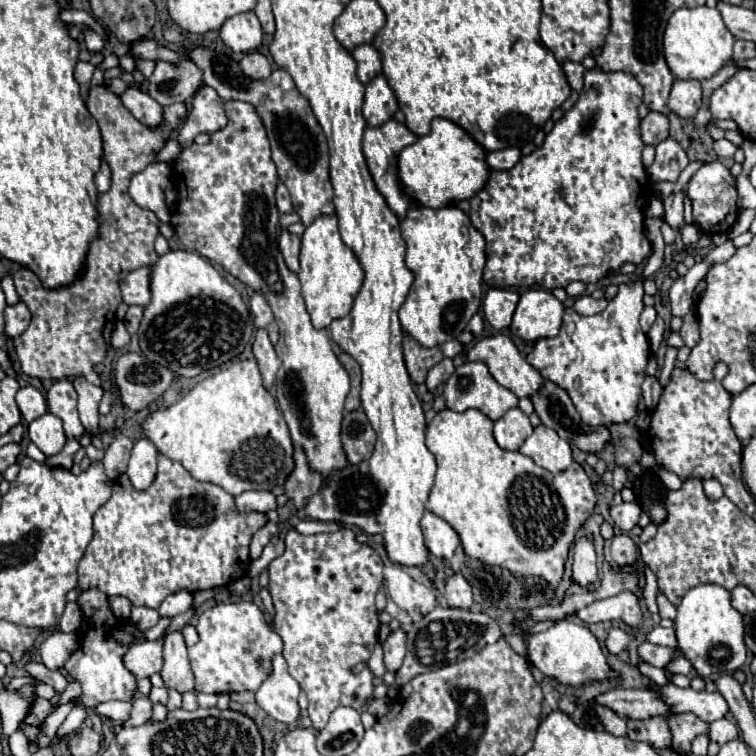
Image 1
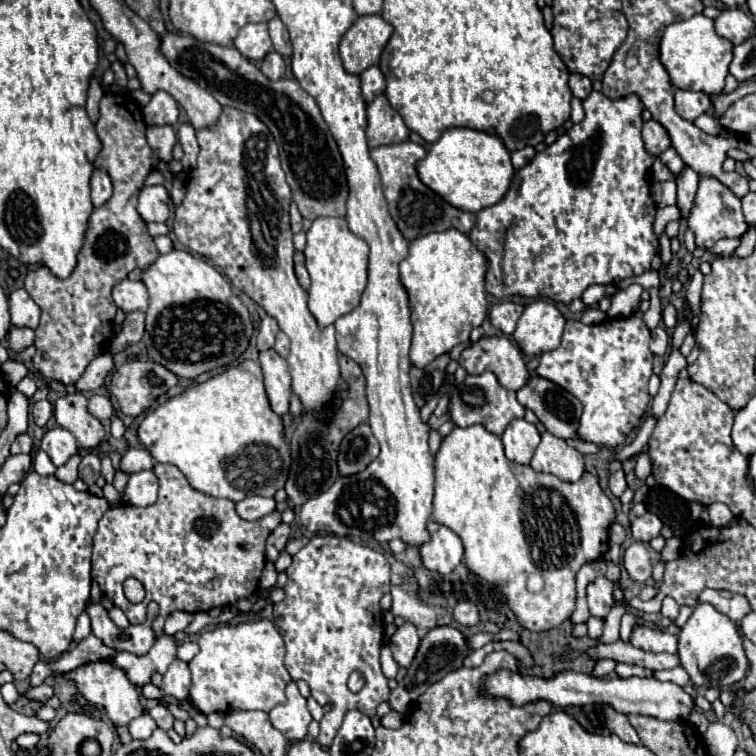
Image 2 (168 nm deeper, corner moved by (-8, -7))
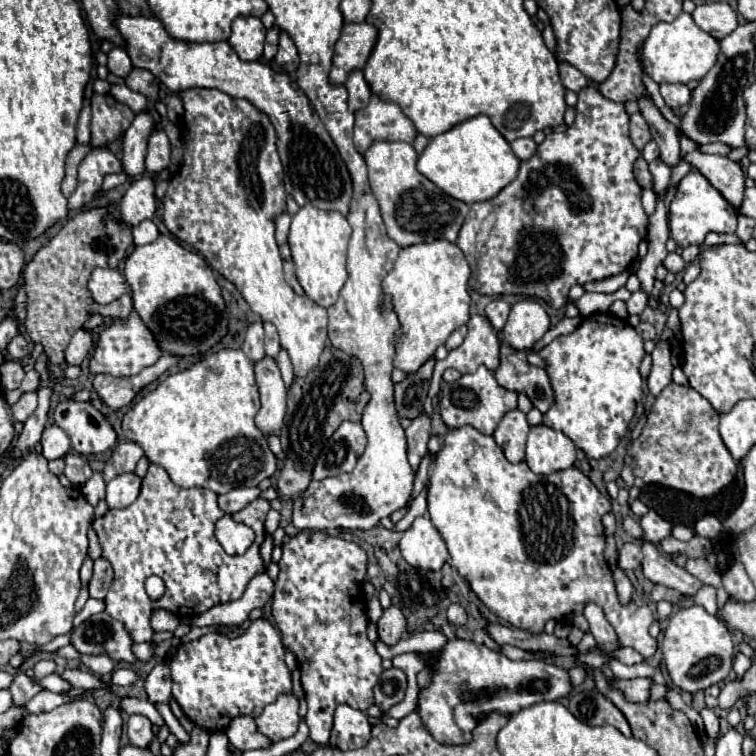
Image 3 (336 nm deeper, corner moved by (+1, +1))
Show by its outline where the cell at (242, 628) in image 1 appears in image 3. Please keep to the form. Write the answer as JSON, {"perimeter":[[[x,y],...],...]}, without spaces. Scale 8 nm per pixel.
{"perimeter":[[[254,620],[246,634],[240,638],[226,638],[216,632],[202,636],[200,640],[188,642],[176,650],[170,662],[172,670],[172,696],[184,710],[184,714],[200,728],[206,728],[210,734],[226,730],[232,718],[252,716],[258,718],[264,706],[272,704],[278,694],[292,694],[292,676],[284,664],[284,644],[280,632],[266,620]]]}

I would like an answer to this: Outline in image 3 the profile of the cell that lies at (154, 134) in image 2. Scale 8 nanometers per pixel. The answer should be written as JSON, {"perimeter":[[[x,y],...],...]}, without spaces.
{"perimeter":[[[156,130],[152,132],[150,140],[148,140],[148,154],[146,154],[146,170],[150,174],[156,174],[164,168],[168,168],[170,164],[170,142],[168,136],[164,134],[164,130]]]}

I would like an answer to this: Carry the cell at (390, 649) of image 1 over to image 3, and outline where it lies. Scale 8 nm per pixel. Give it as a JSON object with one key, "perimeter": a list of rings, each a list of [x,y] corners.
{"perimeter":[[[390,606],[378,620],[378,636],[386,644],[396,644],[406,634],[406,618],[400,608]]]}

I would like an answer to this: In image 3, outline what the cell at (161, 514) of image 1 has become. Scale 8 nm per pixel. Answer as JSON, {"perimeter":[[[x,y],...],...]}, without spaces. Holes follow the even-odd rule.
{"perimeter":[[[150,464],[136,502],[122,510],[108,510],[92,524],[100,538],[102,556],[114,568],[114,580],[106,596],[106,612],[122,622],[126,632],[130,632],[130,638],[140,644],[148,642],[154,634],[150,616],[156,608],[170,610],[178,618],[190,620],[208,612],[216,604],[238,600],[248,582],[264,572],[260,544],[264,540],[264,520],[268,510],[268,500],[258,498],[232,514],[232,520],[242,522],[256,532],[256,540],[246,554],[230,556],[214,536],[214,524],[224,516],[218,508],[216,494],[206,488],[184,490],[170,480],[162,466]],[[152,574],[160,576],[166,584],[166,594],[158,602],[152,602],[144,590],[144,582]]]}

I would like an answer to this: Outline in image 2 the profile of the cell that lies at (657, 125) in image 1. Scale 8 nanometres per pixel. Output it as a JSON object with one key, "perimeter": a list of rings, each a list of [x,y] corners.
{"perimeter":[[[655,120],[645,122],[645,126],[643,126],[643,142],[645,142],[647,152],[653,154],[653,156],[659,156],[661,152],[665,152],[671,146],[671,138],[669,138],[667,130]]]}

